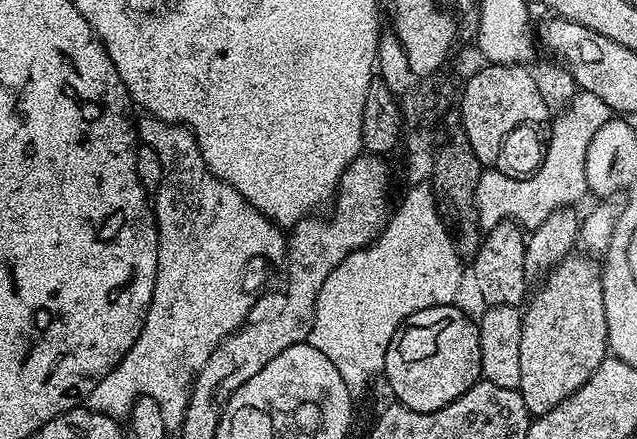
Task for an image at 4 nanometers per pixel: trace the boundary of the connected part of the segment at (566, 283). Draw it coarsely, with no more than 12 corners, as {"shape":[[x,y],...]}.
{"shape":[[566,255],[528,298],[519,392],[551,411],[609,353],[602,266]]}

